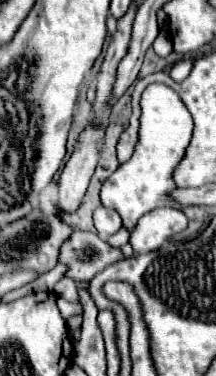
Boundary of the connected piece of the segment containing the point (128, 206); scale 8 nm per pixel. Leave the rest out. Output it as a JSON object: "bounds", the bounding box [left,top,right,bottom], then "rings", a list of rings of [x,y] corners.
{"bounds":[100,85,192,231],"rings":[[[150,85],[142,93],[142,117],[140,117],[140,141],[130,161],[122,163],[100,189],[102,207],[118,211],[122,227],[134,231],[138,219],[158,207],[172,207],[182,211],[184,207],[172,199],[176,183],[172,179],[178,163],[182,161],[192,135],[192,115],[182,107],[178,95],[166,85]]]}

